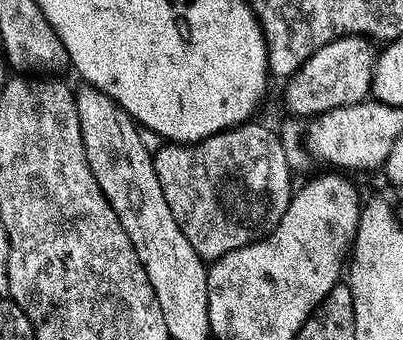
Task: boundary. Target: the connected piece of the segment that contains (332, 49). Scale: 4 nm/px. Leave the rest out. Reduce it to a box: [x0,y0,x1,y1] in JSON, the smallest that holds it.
[283,37,377,119]

